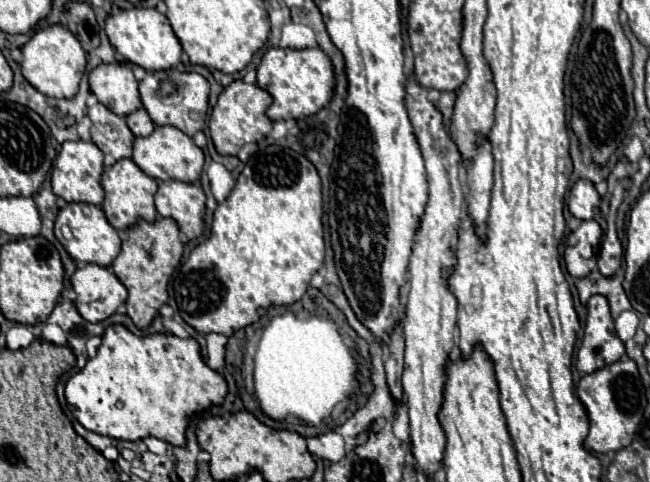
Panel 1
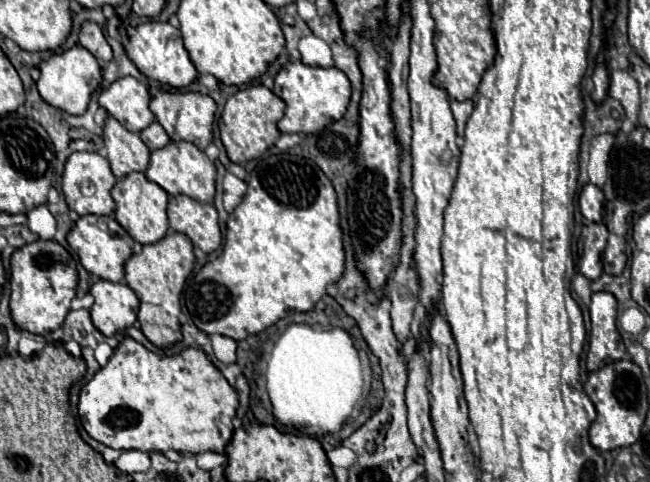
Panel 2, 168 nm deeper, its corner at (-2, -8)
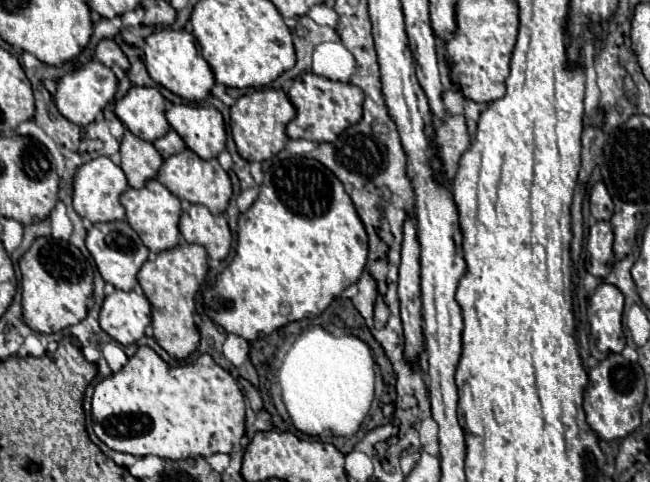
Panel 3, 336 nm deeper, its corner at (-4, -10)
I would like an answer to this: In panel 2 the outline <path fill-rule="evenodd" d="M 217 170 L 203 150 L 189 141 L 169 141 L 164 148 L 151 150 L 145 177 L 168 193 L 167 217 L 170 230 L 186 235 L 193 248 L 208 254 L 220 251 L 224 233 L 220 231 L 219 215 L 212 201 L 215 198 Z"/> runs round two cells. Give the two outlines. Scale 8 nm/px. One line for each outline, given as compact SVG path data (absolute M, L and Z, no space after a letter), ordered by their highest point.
M170 140L164 148L151 150L145 177L160 185L168 196L187 195L200 203L210 203L215 198L216 172L214 162L196 145L189 141Z
M187 195L169 196L167 217L170 230L186 235L193 248L208 254L220 251L224 233L220 231L219 217L214 204L200 203Z

